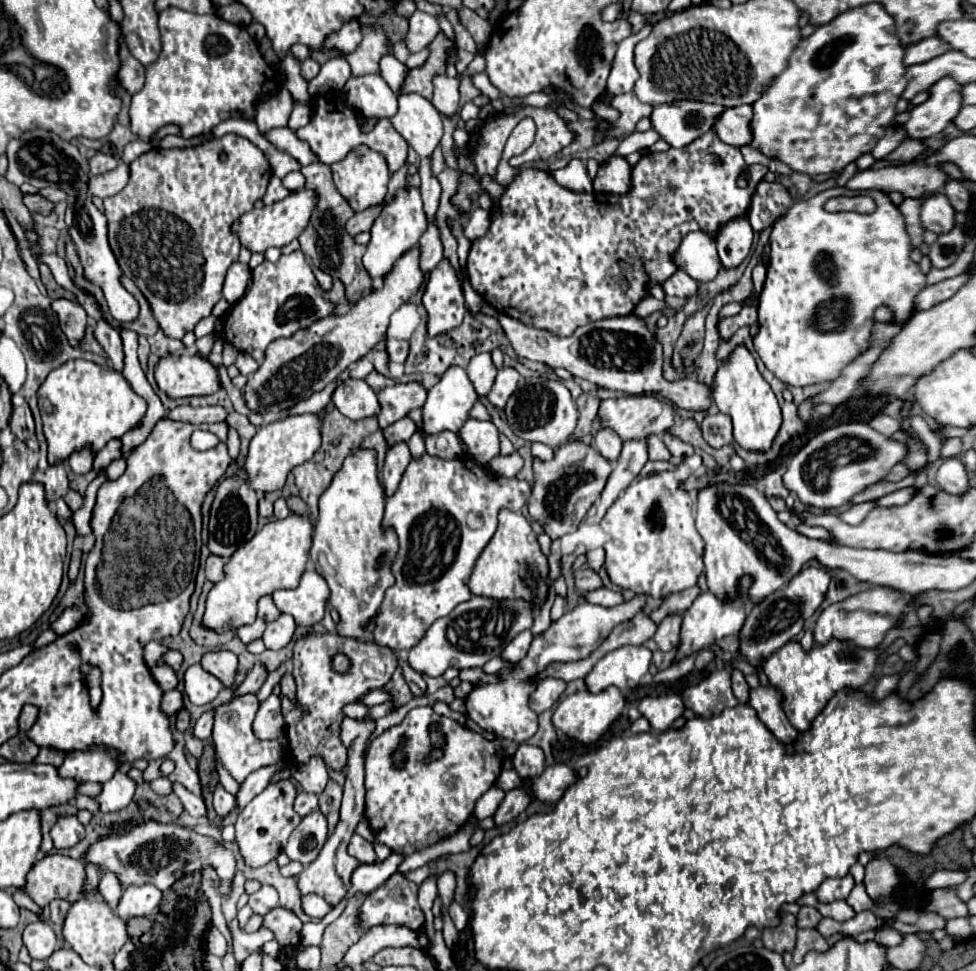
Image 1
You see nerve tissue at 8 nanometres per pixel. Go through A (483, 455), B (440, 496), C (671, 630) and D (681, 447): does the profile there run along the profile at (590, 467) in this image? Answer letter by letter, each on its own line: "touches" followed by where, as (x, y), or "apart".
A: apart
B: touches (530, 494)
C: apart
D: apart

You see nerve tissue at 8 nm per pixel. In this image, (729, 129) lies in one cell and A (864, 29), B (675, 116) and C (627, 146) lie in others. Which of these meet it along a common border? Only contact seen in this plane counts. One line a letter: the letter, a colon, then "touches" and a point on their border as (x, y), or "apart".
A: touches (750, 125)
B: touches (718, 119)
C: apart

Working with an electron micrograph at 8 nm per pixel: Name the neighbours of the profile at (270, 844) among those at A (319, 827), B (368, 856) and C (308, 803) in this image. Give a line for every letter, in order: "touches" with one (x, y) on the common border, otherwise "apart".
A: touches (292, 832)
B: apart
C: touches (294, 809)

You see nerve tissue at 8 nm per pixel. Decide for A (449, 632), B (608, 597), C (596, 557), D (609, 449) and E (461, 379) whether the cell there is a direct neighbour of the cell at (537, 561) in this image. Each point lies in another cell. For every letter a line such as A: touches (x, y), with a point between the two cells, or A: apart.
A: touches (506, 599)
B: apart
C: apart
D: apart
E: apart

